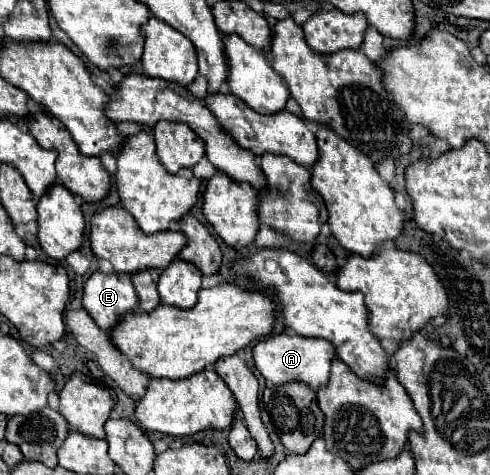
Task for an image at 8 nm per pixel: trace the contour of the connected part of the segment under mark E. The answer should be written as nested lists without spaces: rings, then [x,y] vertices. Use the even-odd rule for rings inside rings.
[[[93,272],[85,282],[83,308],[107,336],[111,336],[111,330],[125,314],[137,308],[137,302],[129,274]]]

